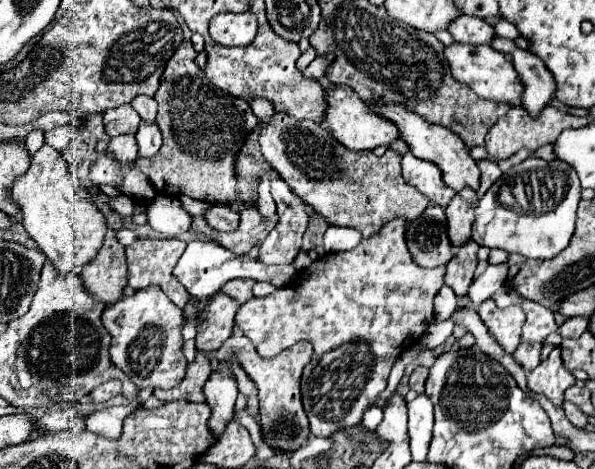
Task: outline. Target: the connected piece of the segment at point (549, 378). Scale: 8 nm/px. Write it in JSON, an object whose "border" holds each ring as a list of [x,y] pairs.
{"border":[[[555,347],[551,355],[545,361],[541,361],[541,365],[535,371],[527,373],[527,389],[531,393],[545,395],[553,405],[563,403],[563,393],[573,383],[575,377],[563,367],[559,347]]]}

